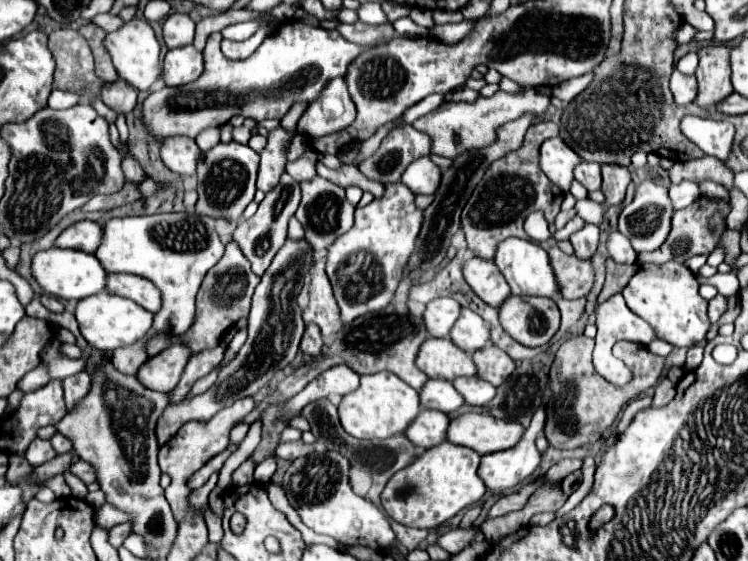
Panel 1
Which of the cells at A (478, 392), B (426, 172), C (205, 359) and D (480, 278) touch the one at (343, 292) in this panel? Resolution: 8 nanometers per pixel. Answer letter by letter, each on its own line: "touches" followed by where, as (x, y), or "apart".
A: apart
B: touches (408, 188)
C: apart
D: apart

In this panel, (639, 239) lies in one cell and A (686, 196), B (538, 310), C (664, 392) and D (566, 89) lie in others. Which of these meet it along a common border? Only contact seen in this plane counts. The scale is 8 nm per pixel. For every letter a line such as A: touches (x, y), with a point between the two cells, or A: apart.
A: touches (669, 197)
B: apart
C: apart
D: apart

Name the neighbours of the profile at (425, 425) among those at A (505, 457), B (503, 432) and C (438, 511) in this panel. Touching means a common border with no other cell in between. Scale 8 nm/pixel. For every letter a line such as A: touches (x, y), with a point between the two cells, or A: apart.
A: apart
B: touches (447, 428)
C: touches (437, 444)

